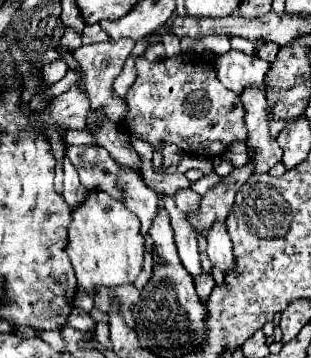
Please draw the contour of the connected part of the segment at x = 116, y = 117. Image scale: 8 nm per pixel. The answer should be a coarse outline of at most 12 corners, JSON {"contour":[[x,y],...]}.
{"contour":[[133,39],[81,45],[75,85],[115,123],[125,99],[111,95]]}

